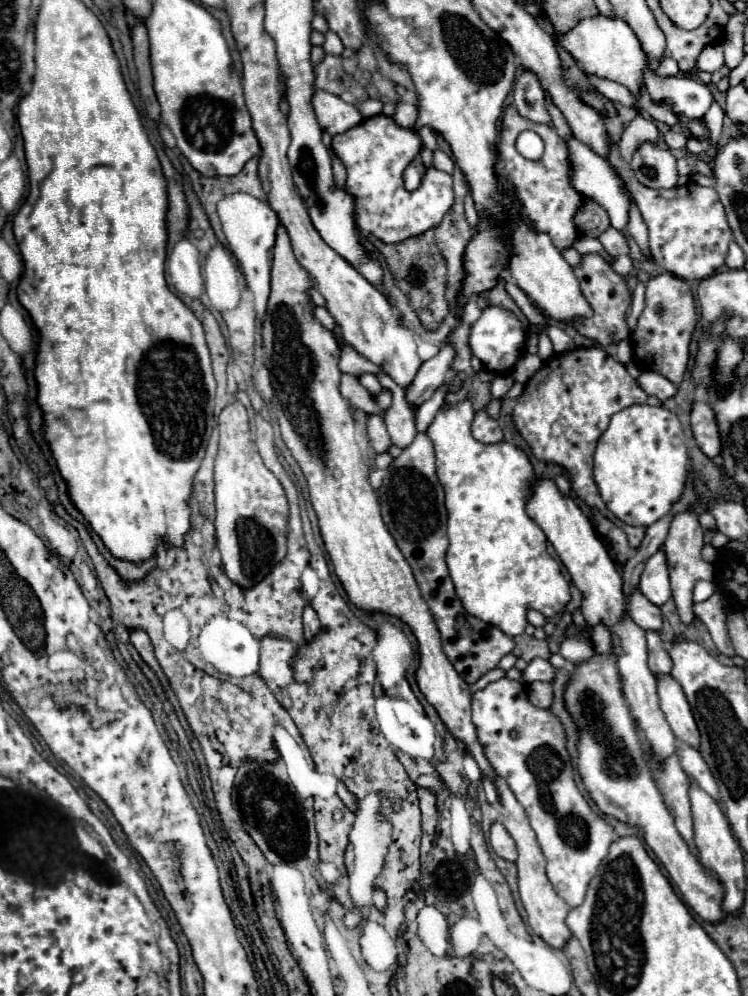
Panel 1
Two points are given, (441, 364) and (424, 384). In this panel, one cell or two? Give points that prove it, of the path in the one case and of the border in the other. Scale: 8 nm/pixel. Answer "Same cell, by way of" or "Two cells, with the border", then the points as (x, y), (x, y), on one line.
Same cell, by way of (434, 374)

